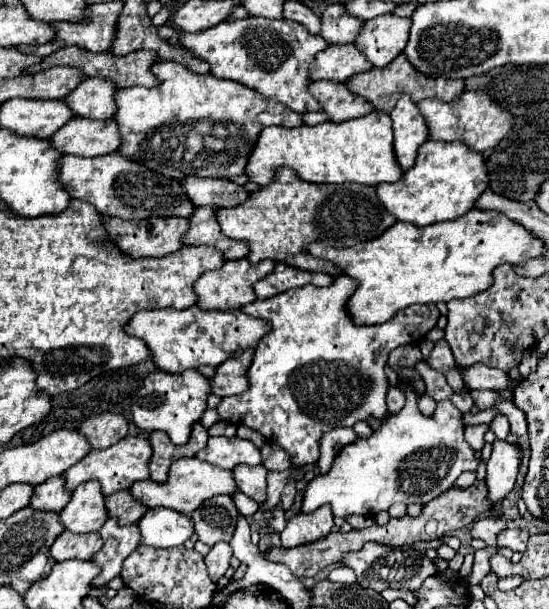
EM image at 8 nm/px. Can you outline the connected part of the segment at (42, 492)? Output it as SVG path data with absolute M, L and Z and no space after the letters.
M63 475L47 479L45 483L37 485L33 495L31 495L31 503L29 507L35 511L61 511L67 503L69 503L69 491L65 491L65 481Z

